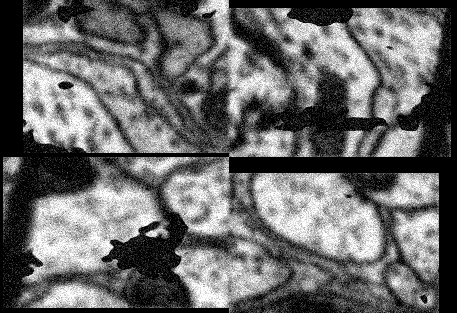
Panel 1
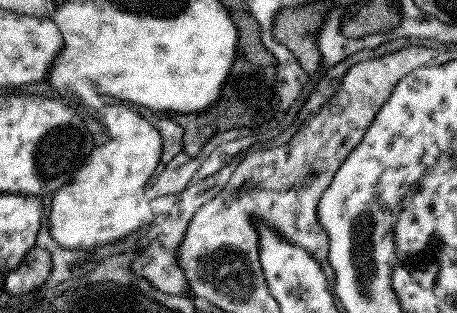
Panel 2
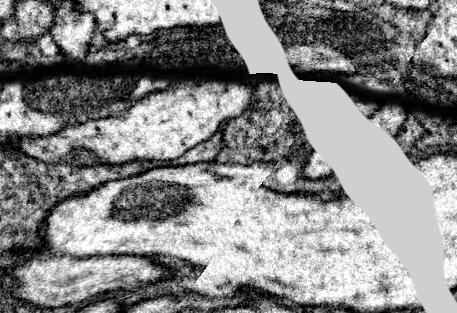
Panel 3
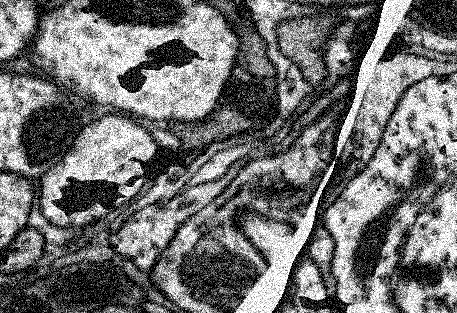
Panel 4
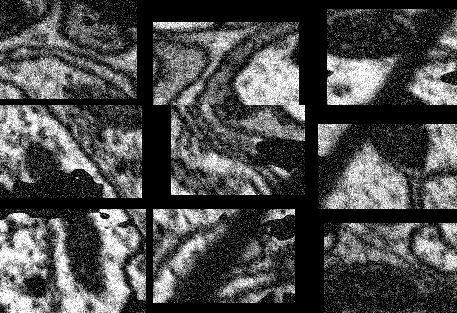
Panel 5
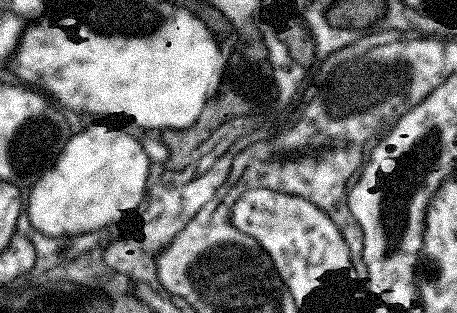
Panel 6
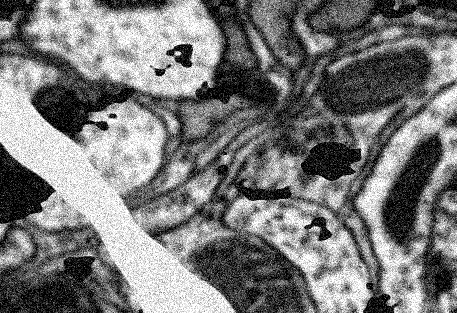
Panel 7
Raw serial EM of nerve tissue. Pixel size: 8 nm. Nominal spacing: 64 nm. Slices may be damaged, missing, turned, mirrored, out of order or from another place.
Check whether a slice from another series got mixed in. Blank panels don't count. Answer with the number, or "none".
3

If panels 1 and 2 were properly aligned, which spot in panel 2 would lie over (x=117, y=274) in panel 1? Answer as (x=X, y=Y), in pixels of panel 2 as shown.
(x=101, y=130)

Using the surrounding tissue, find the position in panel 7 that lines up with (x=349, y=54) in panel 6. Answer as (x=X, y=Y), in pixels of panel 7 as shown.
(x=348, y=58)

